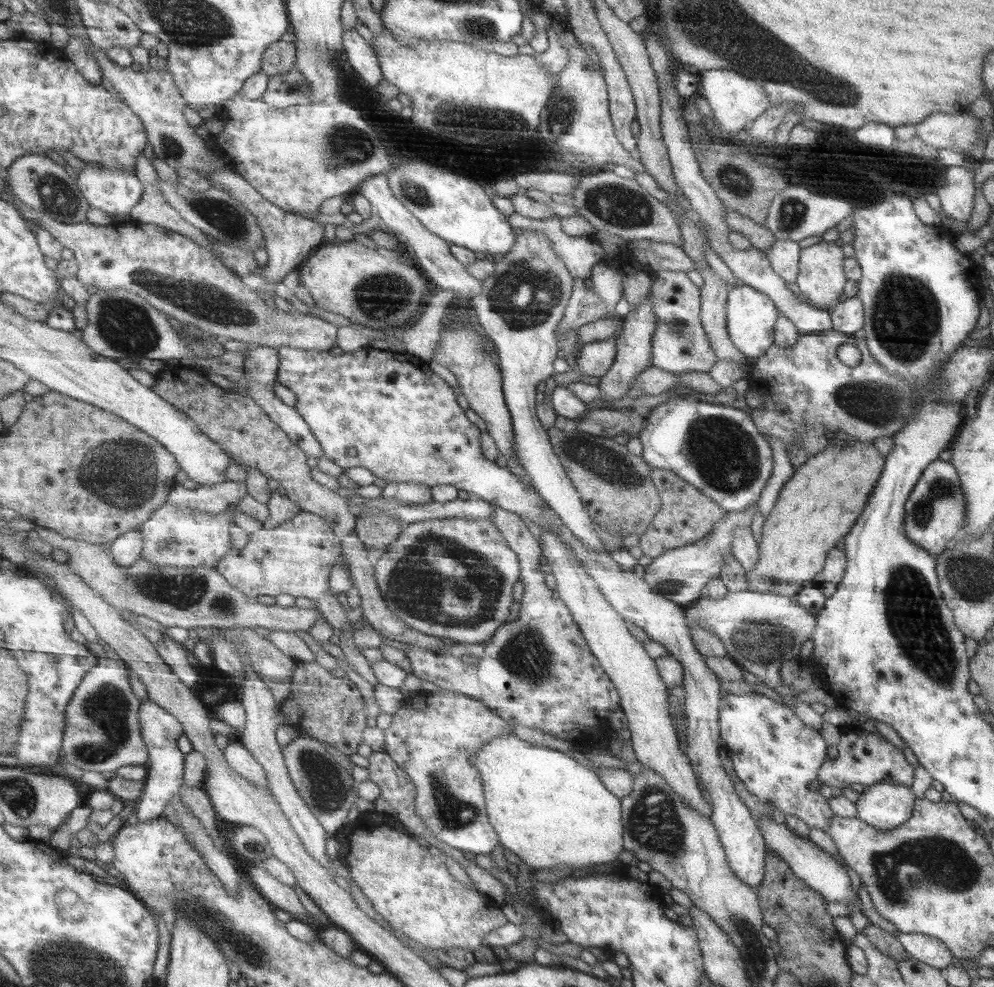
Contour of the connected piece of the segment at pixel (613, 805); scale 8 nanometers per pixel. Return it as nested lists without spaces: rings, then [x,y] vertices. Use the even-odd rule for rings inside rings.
[[[509,733],[493,738],[477,751],[475,766],[483,774],[487,810],[501,844],[534,870],[555,866],[589,868],[617,860],[619,852],[624,850],[621,799],[611,794],[595,773],[565,752],[525,742],[514,733]]]

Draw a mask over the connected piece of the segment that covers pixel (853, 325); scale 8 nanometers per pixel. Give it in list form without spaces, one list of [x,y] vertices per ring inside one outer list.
[[[857,296],[838,301],[830,310],[831,326],[833,330],[852,335],[863,328],[864,314],[861,300]]]

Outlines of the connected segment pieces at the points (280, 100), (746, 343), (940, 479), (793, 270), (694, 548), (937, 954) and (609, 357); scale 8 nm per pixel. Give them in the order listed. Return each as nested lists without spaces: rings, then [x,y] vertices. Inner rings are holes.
[[[297,69],[271,76],[267,92],[262,99],[275,108],[306,105],[311,100],[311,85],[307,77]]]
[[[743,284],[729,287],[725,303],[726,328],[729,340],[745,357],[758,359],[773,345],[777,313],[778,310],[773,301],[765,293]]]
[[[933,460],[922,471],[904,503],[903,527],[906,536],[927,553],[939,554],[963,534],[964,499],[952,463]]]
[[[775,239],[764,252],[769,267],[784,282],[795,283],[797,279],[800,249],[799,243],[795,241]]]
[[[756,503],[743,511],[726,512],[725,516],[721,516],[721,521],[716,523],[715,529],[706,538],[691,545],[663,551],[660,556],[652,559],[648,566],[644,566],[645,573],[643,573],[643,580],[649,584],[649,588],[651,588],[654,594],[663,596],[663,598],[673,602],[675,605],[679,605],[681,608],[694,602],[699,598],[699,592],[707,580],[710,578],[719,578],[723,561],[725,561],[725,557],[729,557],[729,553],[731,553],[732,531],[734,530],[734,527],[749,528],[755,508],[757,509]]]
[[[900,932],[896,938],[909,958],[926,966],[941,970],[956,962],[945,944],[935,938],[907,932]]]
[[[615,339],[588,342],[579,351],[579,374],[587,381],[595,381],[610,369],[617,354]]]

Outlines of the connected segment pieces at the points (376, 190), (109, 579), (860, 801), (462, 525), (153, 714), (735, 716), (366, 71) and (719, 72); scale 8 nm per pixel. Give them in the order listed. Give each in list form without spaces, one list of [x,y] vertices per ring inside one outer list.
[[[377,174],[377,176],[361,182],[356,192],[366,196],[375,208],[378,209],[382,223],[396,227],[399,235],[404,239],[412,241],[413,248],[417,253],[417,259],[419,260],[416,266],[431,276],[435,287],[449,287],[457,291],[457,293],[462,294],[462,296],[467,296],[469,299],[477,297],[477,295],[481,294],[481,291],[485,289],[485,282],[483,280],[477,280],[475,276],[468,274],[466,266],[455,258],[451,250],[451,243],[437,236],[434,232],[431,232],[431,230],[395,196],[391,185],[389,185],[389,177],[387,177],[387,174]]]
[[[37,525],[33,530],[53,548],[67,552],[69,557],[67,565],[73,567],[75,573],[79,573],[95,592],[114,608],[151,618],[168,629],[171,627],[194,630],[197,627],[231,629],[259,626],[269,630],[295,633],[299,630],[311,630],[311,626],[315,626],[319,619],[324,618],[318,612],[317,605],[310,608],[297,608],[295,605],[283,608],[283,606],[265,605],[258,599],[249,598],[213,567],[157,566],[157,562],[151,564],[149,559],[142,555],[133,566],[123,568],[117,564],[113,552],[103,550],[103,546],[99,544],[66,538],[59,532],[43,526]]]
[[[879,782],[867,786],[854,802],[857,818],[877,830],[901,826],[911,814],[915,796],[909,786]]]
[[[485,518],[431,519],[406,525],[401,537],[375,560],[376,574],[388,608],[415,630],[454,642],[489,642],[509,620],[513,588],[522,580],[521,563],[502,531]]]
[[[150,697],[143,700],[141,704],[139,719],[141,719],[144,742],[149,748],[150,766],[148,777],[145,780],[147,787],[141,798],[135,802],[135,813],[139,822],[147,822],[149,819],[159,818],[165,812],[171,799],[175,795],[180,795],[185,778],[186,755],[180,750],[179,738],[185,734],[185,729],[183,729],[183,723],[174,714],[171,714],[171,711],[165,710]]]
[[[760,693],[721,697],[718,706],[719,736],[725,750],[729,751],[729,759],[735,775],[743,783],[745,789],[757,799],[769,804],[776,816],[795,815],[809,827],[827,832],[827,823],[833,817],[827,799],[817,791],[809,790],[809,782],[817,778],[817,771],[826,757],[826,745],[822,736],[815,729],[805,726],[791,707],[777,703]]]
[[[354,28],[345,33],[344,46],[352,69],[375,88],[385,75],[373,46]]]
[[[713,69],[698,72],[700,84],[698,94],[702,96],[711,109],[711,120],[715,125],[715,134],[724,136],[725,134],[737,134],[741,130],[746,130],[755,118],[758,118],[765,109],[770,107],[769,98],[755,80],[741,76],[739,72],[733,70]]]

